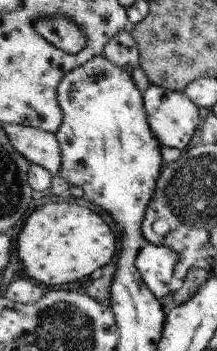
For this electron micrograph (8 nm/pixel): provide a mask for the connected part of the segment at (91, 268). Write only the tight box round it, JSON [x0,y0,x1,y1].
[18,202,119,289]

